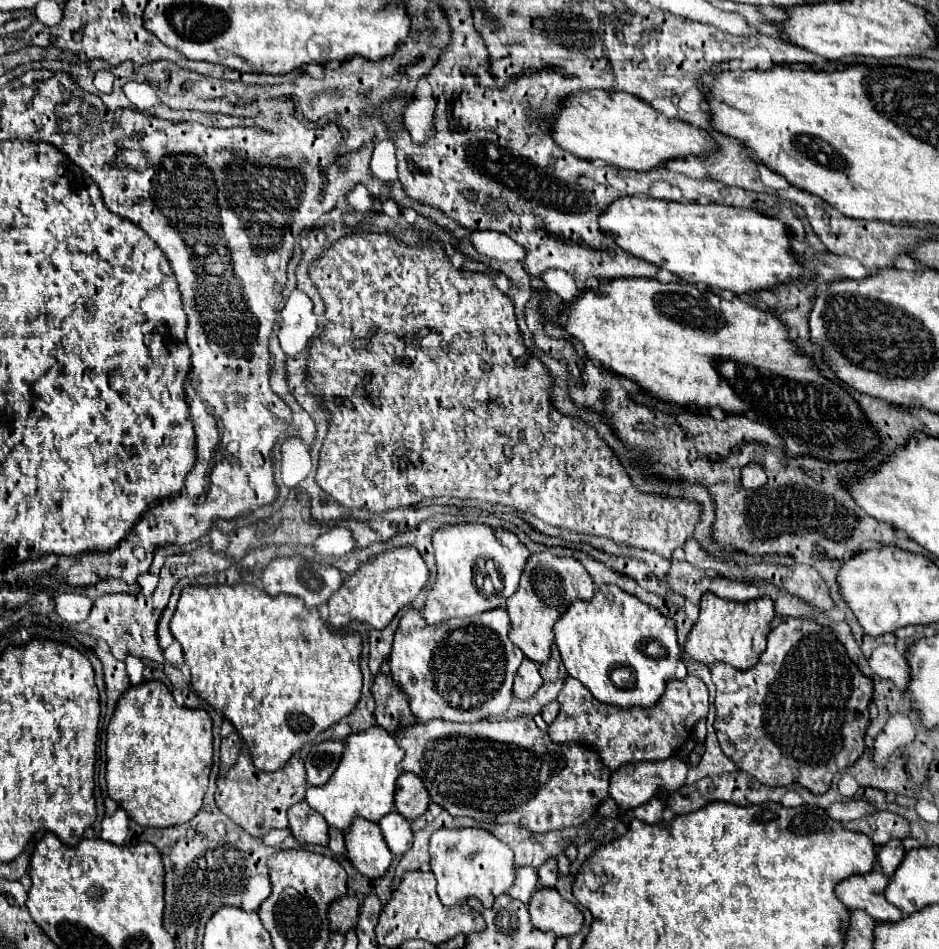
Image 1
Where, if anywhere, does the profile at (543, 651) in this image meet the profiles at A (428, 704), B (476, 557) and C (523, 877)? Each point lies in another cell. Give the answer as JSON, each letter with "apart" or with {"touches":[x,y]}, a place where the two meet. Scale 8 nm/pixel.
{"A":{"touches":[510,638]},"B":{"touches":[519,581]},"C":"apart"}

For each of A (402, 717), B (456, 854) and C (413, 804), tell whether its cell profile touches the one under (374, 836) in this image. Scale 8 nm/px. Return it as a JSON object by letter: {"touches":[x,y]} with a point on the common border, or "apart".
{"A":"apart","B":"apart","C":"apart"}

